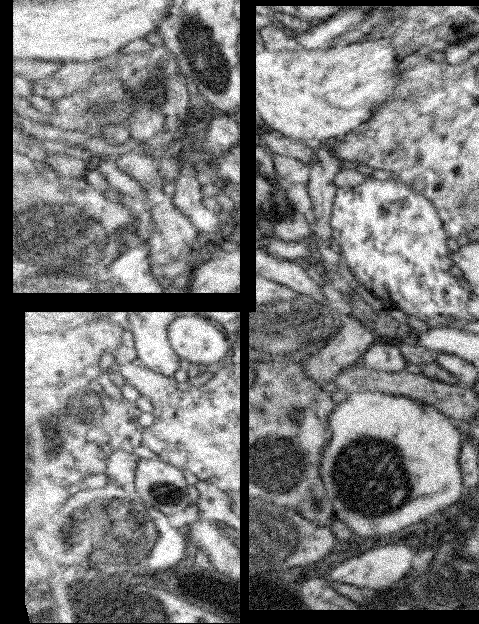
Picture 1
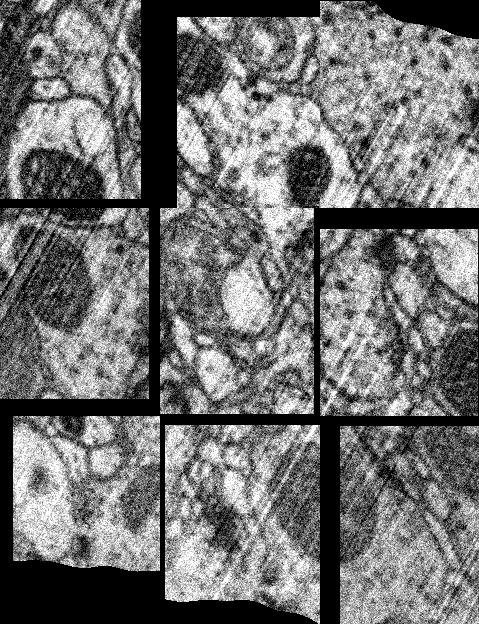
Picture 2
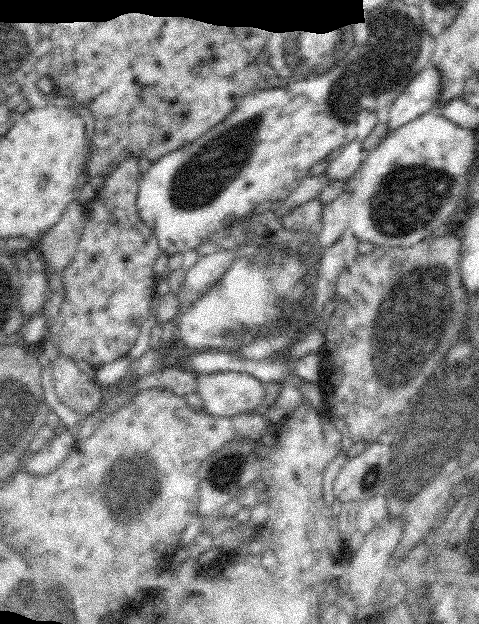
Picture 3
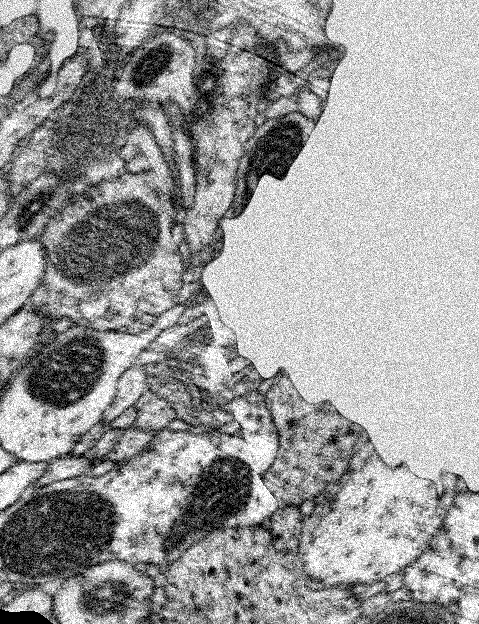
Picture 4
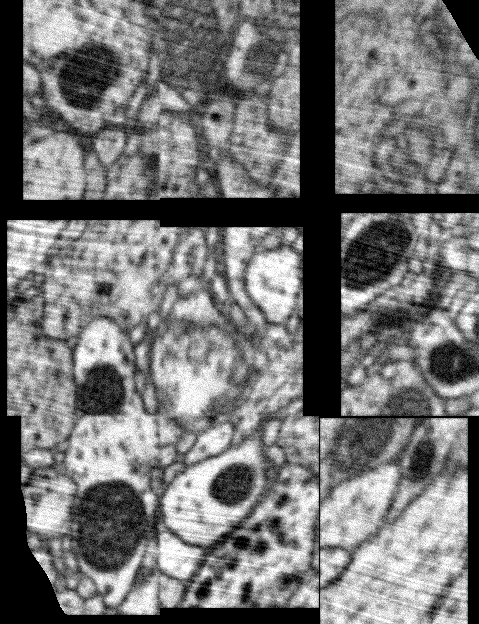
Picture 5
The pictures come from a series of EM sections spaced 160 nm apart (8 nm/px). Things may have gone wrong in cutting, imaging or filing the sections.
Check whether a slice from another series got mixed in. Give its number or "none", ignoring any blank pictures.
none

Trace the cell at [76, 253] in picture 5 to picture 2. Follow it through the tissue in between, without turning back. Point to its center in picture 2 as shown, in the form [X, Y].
[358, 346]

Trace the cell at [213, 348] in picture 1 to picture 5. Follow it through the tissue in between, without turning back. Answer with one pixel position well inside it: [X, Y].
[272, 283]

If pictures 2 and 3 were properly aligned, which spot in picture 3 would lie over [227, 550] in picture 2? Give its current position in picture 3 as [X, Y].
[205, 554]

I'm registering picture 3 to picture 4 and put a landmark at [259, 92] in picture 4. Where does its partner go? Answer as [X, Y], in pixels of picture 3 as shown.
[274, 518]

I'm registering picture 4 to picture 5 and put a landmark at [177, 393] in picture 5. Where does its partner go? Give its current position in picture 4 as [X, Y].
[223, 377]

